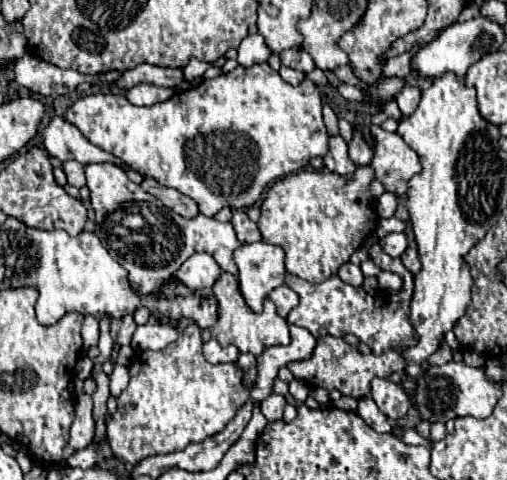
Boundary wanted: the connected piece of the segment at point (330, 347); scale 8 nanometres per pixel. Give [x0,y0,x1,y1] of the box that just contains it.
[287,335,405,399]

